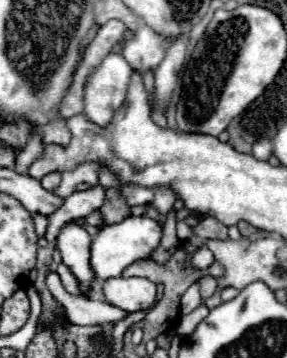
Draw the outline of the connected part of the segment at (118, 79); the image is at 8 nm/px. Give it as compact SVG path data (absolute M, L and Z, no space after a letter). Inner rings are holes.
M110 53L102 65L88 77L84 95L84 115L98 127L108 127L118 107L126 103L132 67L118 53Z

